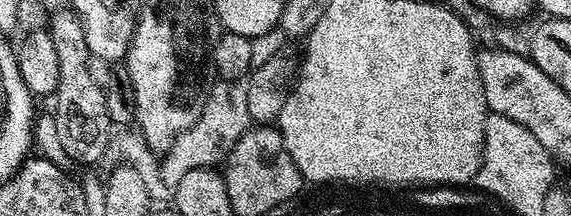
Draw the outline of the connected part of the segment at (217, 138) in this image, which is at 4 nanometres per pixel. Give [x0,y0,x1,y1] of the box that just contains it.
[128,81,251,200]

